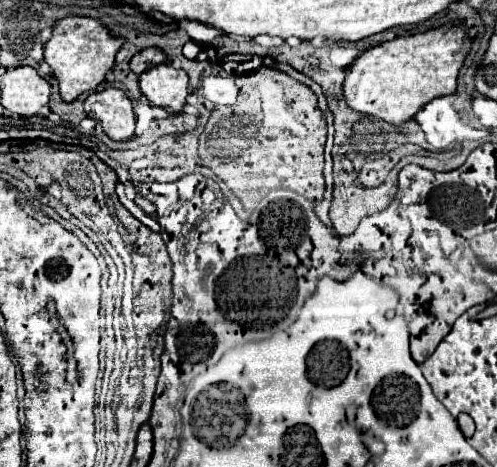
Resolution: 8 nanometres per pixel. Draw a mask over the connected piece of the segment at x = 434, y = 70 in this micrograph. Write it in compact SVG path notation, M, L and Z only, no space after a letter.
M461 25L439 27L375 45L349 67L343 83L345 101L359 113L375 115L391 125L401 125L413 119L431 99L455 93L459 69L469 51L471 39Z

